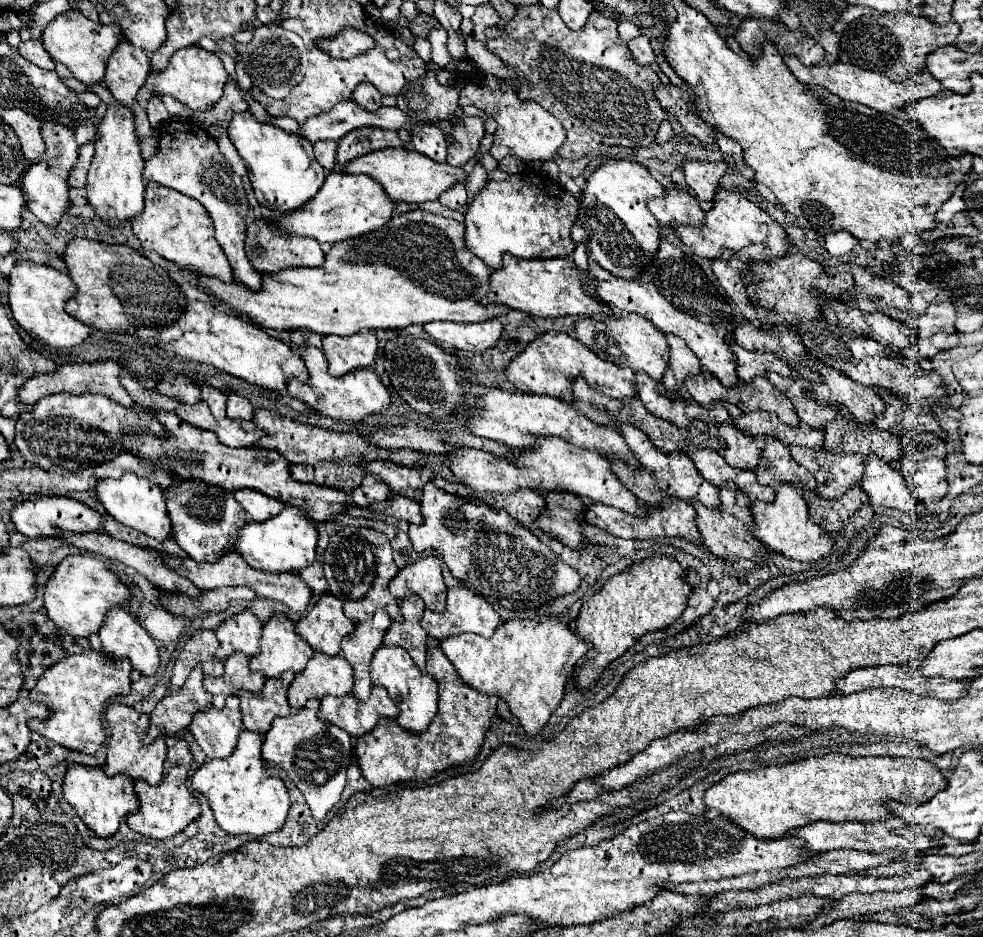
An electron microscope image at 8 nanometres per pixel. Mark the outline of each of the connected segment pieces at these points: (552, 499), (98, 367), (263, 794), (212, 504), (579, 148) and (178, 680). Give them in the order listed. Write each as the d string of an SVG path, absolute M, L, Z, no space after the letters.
M549 492L545 498L545 512L537 520L539 528L549 536L557 538L571 548L579 548L583 538L579 534L577 522L583 516L583 500L569 492Z
M103 360L103 362L91 363L69 363L59 366L55 372L49 374L37 374L31 376L23 386L21 392L17 392L17 398L23 404L35 404L37 400L57 394L57 392L67 392L67 394L85 394L85 392L93 392L93 394L105 394L111 400L115 400L121 406L133 406L133 398L125 392L125 388L119 384L119 376L129 372L127 368L121 368L117 362L113 360Z
M241 730L235 752L225 760L209 760L195 770L191 786L207 796L215 820L229 834L263 836L283 826L289 812L289 794L279 776L269 776L265 758L261 756L263 736L259 732Z
M183 480L173 488L163 488L167 512L171 518L171 536L195 562L213 562L233 550L241 524L247 522L245 510L237 504L231 492L209 486L203 480Z
M489 2L477 6L471 20L475 22L473 38L497 54L505 66L525 74L527 82L519 84L521 100L535 100L567 130L567 140L557 152L561 158L577 160L607 146L643 148L655 140L659 124L667 118L655 98L659 78L651 66L641 66L629 56L615 20L591 12L581 30L569 30L557 10L541 4L517 6L515 18L505 24L497 40L487 40L483 34L487 26L501 22L501 14Z
M197 630L183 646L175 668L171 676L171 690L179 690L193 666L203 664L203 672L213 676L213 666L211 660L215 660L215 650L217 650L217 636L215 630Z

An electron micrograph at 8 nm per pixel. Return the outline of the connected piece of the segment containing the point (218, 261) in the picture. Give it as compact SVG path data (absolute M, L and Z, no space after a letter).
M147 182L145 188L145 208L141 216L131 220L133 232L145 250L153 250L159 256L179 264L185 270L203 272L205 276L215 276L223 282L233 282L231 264L215 240L215 228L207 210L193 198L179 194L177 190L165 188L157 182Z

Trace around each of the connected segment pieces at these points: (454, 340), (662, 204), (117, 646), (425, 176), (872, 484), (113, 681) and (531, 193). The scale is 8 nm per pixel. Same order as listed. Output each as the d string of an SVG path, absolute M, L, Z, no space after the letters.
M497 318L477 322L477 324L457 324L457 322L427 322L425 332L433 336L439 344L449 344L459 350L483 352L491 348L501 336L501 322Z
M671 184L665 188L665 196L649 198L647 208L651 214L659 220L661 226L675 224L703 224L703 210L697 204L697 198L693 198L687 190L679 188L677 184Z
M123 606L109 608L99 628L99 638L105 654L111 654L113 658L129 658L145 676L157 672L159 652L153 638Z
M385 148L385 150L359 156L357 160L351 160L349 164L345 164L343 172L367 174L383 186L391 202L407 202L407 204L421 204L427 200L437 200L441 192L445 192L455 182L463 182L467 176L463 168L453 168L447 162L437 164L427 156L417 154L415 150L405 150L405 148Z
M869 456L865 460L865 476L861 478L861 488L867 492L869 504L873 508L887 506L903 512L913 512L919 502L909 492L901 472L893 464L877 460L877 456Z
M97 650L65 656L65 660L59 660L57 664L53 664L53 668L47 668L31 690L31 700L47 704L49 718L31 720L29 728L65 748L95 754L107 738L103 706L115 694L129 694L129 672L129 660L113 660Z
M511 174L507 180L489 180L485 188L473 198L465 212L465 244L481 258L489 268L501 268L501 256L511 252L517 258L541 260L541 258L565 258L575 250L569 236L573 220L577 216L577 200L563 186L551 182L543 174Z

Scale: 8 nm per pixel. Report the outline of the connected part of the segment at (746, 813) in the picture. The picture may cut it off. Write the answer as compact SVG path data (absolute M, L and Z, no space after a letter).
M827 754L823 758L807 758L785 766L729 774L705 790L703 804L719 810L721 816L733 820L733 824L745 828L751 836L777 838L791 828L815 820L887 820L889 816L881 816L883 800L891 798L903 804L923 804L943 788L943 774L923 758L853 758L845 754Z

